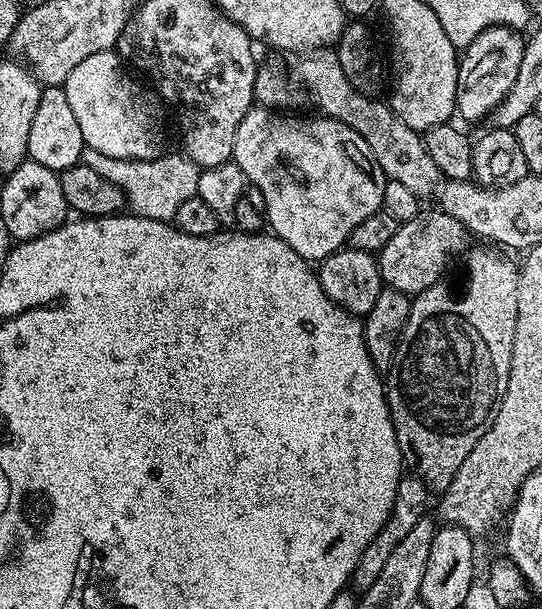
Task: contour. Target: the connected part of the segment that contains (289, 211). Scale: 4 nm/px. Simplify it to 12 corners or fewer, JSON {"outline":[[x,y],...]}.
{"outline":[[249,109],[232,161],[267,228],[320,263],[384,204],[332,117]]}

